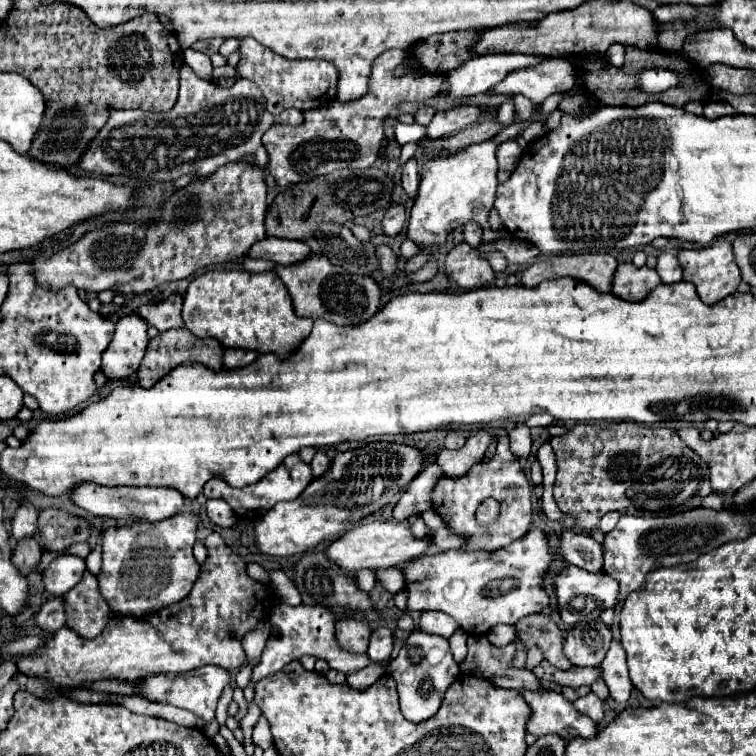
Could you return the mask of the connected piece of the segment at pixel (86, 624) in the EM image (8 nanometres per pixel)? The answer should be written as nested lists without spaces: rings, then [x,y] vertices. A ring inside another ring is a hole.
[[[88,571],[84,573],[82,581],[62,597],[62,601],[66,627],[70,627],[84,639],[96,637],[112,617],[106,599],[98,591],[98,579]]]

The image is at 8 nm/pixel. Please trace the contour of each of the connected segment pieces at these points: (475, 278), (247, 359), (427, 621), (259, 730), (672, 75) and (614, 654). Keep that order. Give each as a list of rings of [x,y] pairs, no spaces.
[[[466,241],[450,251],[446,259],[446,273],[456,279],[462,289],[482,287],[494,279],[490,263],[482,259]]]
[[[226,349],[224,351],[224,367],[228,369],[236,369],[236,367],[244,367],[252,361],[258,359],[258,351],[246,351],[246,349]]]
[[[422,613],[420,629],[450,639],[460,629],[460,625],[446,613]]]
[[[260,717],[260,721],[256,723],[254,727],[254,733],[252,733],[252,741],[256,747],[260,749],[268,749],[272,745],[272,735],[270,735],[270,725],[266,723],[264,717]]]
[[[644,69],[636,75],[636,83],[646,93],[662,93],[680,83],[680,75],[670,69]]]
[[[612,641],[606,659],[602,661],[602,675],[604,681],[610,689],[610,697],[626,703],[630,699],[630,691],[632,691],[632,681],[628,677],[628,667],[626,667],[626,655],[624,649],[618,641]]]

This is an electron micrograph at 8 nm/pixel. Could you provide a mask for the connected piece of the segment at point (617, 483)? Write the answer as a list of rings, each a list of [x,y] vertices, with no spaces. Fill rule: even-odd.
[[[614,423],[610,427],[598,425],[574,425],[564,435],[550,441],[556,455],[556,481],[554,501],[560,511],[576,517],[580,529],[594,529],[602,515],[608,511],[620,511],[636,517],[664,517],[684,513],[702,505],[704,497],[712,493],[708,479],[708,463],[704,477],[704,459],[696,455],[672,429],[638,427],[638,423]]]

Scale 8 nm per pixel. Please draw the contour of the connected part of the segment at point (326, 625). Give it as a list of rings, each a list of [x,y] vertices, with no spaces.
[[[280,603],[272,609],[272,615],[270,615],[270,623],[274,627],[274,635],[268,639],[266,643],[266,649],[262,653],[262,661],[258,667],[254,667],[254,677],[252,677],[252,683],[244,689],[244,697],[246,697],[246,703],[250,703],[254,699],[254,691],[252,691],[252,685],[266,677],[266,675],[272,675],[272,673],[278,673],[284,665],[288,665],[290,661],[302,657],[302,655],[312,655],[312,657],[318,657],[318,659],[324,659],[328,661],[328,665],[336,671],[342,671],[342,673],[350,673],[350,671],[358,671],[366,665],[370,665],[370,659],[368,655],[352,655],[348,651],[344,651],[342,647],[338,647],[336,643],[336,635],[334,635],[334,625],[336,625],[336,619],[332,615],[330,609],[326,607],[320,607],[320,605],[298,605],[298,607],[290,607],[286,603]]]

